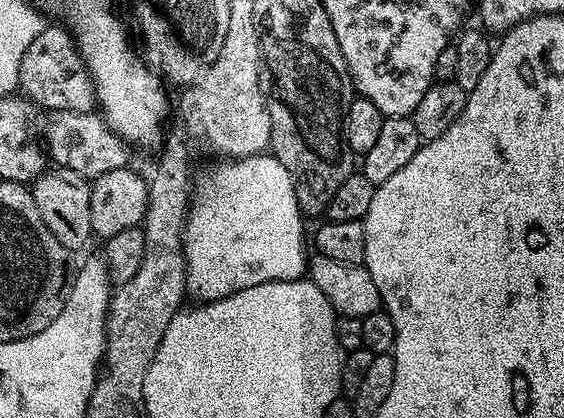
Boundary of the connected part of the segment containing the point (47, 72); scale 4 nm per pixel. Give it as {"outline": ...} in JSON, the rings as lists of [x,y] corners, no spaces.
{"outline":[[[60,24],[45,25],[44,30],[34,36],[30,48],[26,48],[26,56],[22,56],[20,65],[20,90],[23,97],[31,100],[37,107],[44,106],[40,108],[45,111],[65,110],[91,114],[98,106],[96,89],[84,57],[76,49],[76,39],[71,30]]]}

